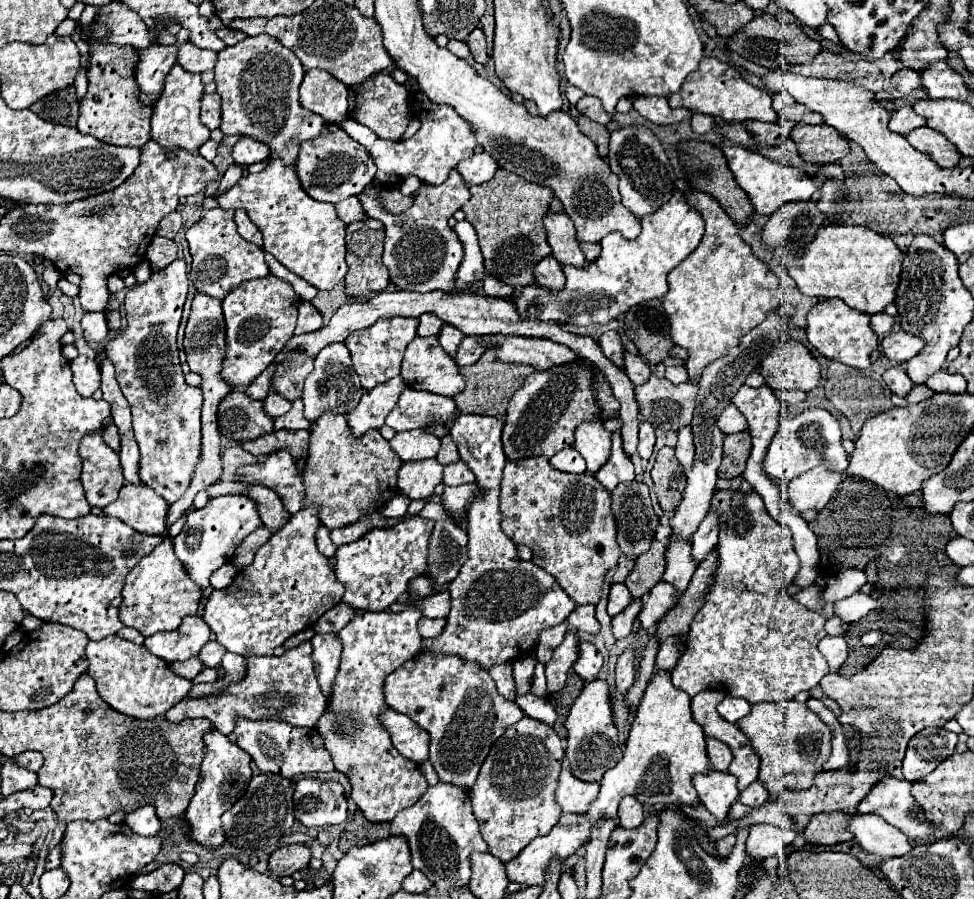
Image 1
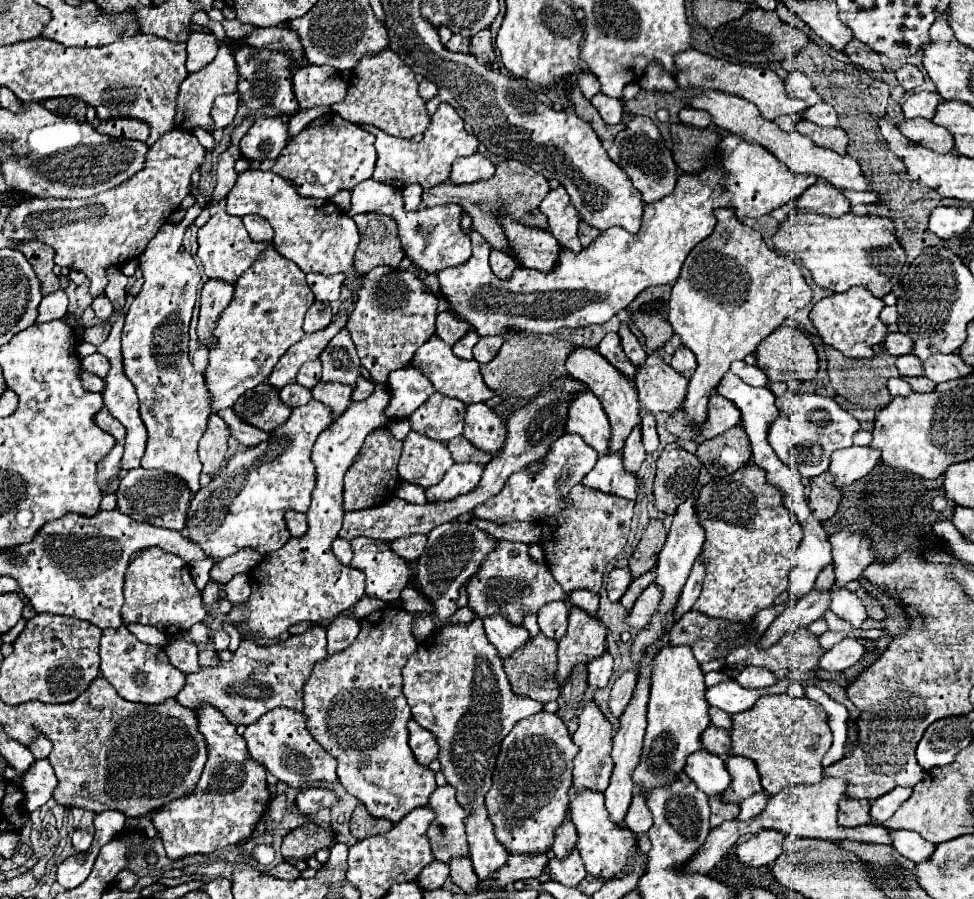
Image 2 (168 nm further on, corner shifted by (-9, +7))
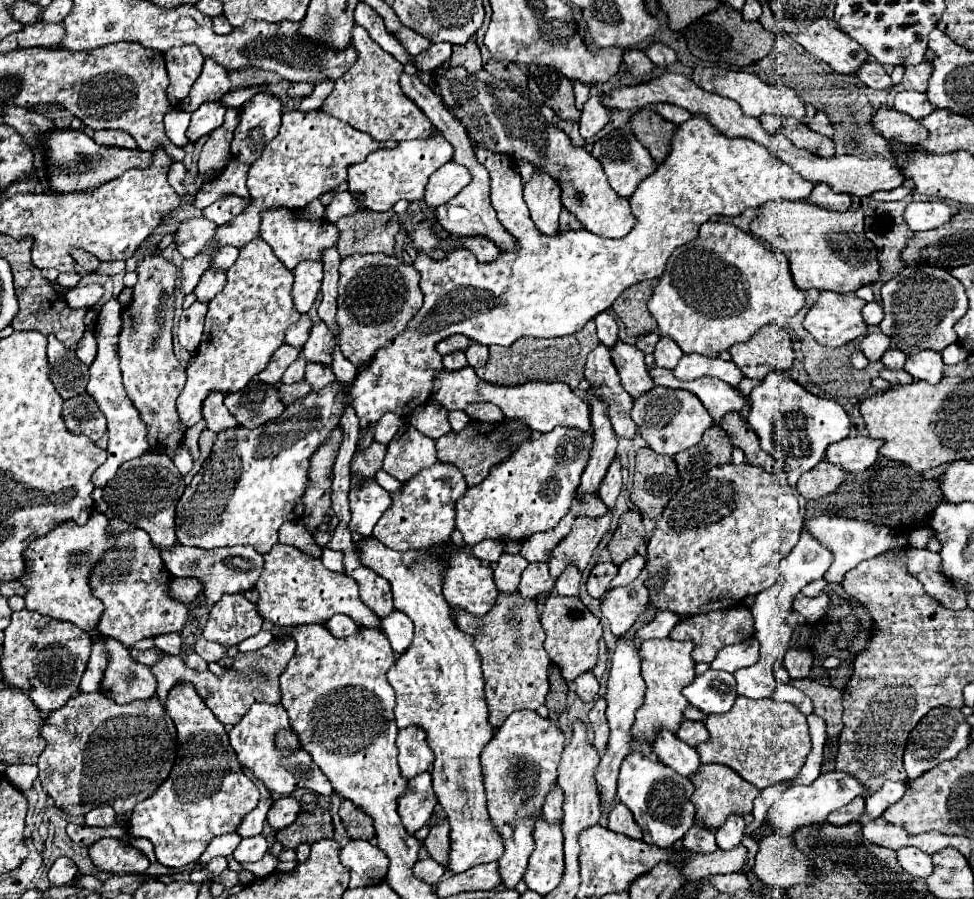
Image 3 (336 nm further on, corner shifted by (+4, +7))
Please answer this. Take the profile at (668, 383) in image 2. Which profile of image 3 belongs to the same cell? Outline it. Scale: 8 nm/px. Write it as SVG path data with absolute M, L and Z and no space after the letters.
M619 341L611 349L611 357L619 371L623 389L633 399L645 395L647 391L651 391L655 387L655 381L649 375L649 367L645 365L645 353L639 351L635 345L627 345L627 343Z

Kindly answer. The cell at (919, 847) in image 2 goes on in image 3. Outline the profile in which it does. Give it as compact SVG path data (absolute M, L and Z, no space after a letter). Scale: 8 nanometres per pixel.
M915 847L897 849L897 861L907 873L917 875L917 877L927 877L933 871L931 857L927 853L923 853L923 851L915 849Z

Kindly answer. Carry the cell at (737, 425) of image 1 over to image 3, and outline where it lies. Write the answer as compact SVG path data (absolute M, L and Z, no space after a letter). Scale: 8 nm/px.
M655 387L655 391L639 397L633 405L631 417L637 423L639 433L647 441L647 445L661 455L677 455L679 451L693 447L701 441L703 433L715 425L715 421L695 395L683 389L669 387Z

